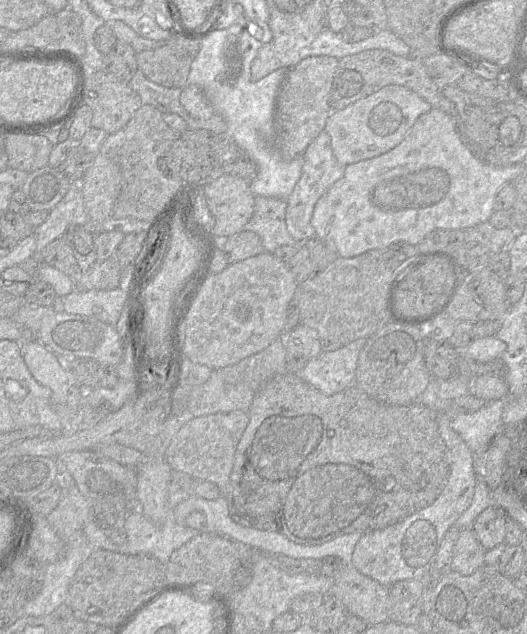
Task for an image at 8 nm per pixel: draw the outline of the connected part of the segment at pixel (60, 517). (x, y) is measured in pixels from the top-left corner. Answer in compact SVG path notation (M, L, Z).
M59 464L55 484L61 489L61 499L57 507L47 516L47 519L65 544L64 555L56 562L45 565L42 589L32 600L26 603L24 607L25 616L44 616L67 602L69 586L77 570L94 549L115 551L115 543L108 536L107 531L99 528L91 520L92 500L80 493L70 473Z

